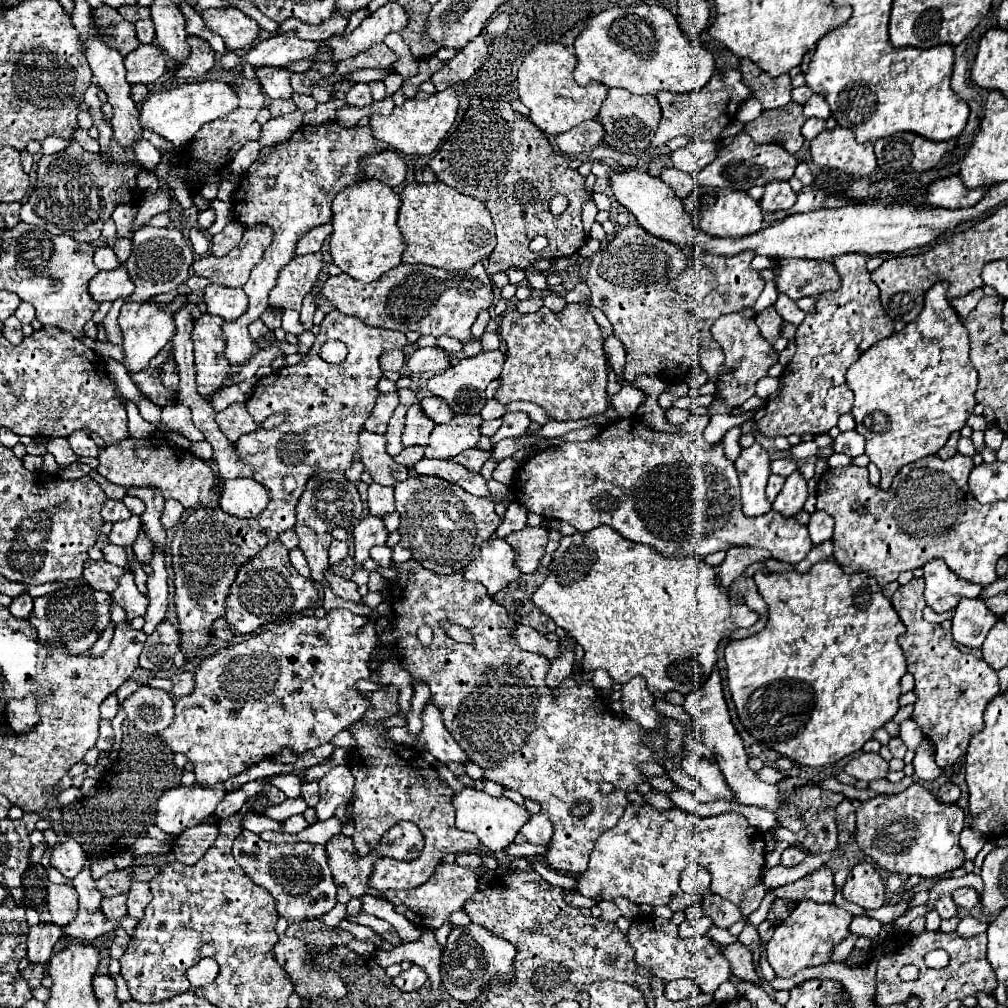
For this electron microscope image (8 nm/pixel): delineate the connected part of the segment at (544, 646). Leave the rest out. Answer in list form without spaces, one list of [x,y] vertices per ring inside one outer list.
[[[515,624],[513,638],[517,640],[517,644],[519,644],[523,650],[539,652],[539,654],[547,656],[549,660],[553,660],[553,656],[557,656],[557,642],[547,640],[543,634],[539,634],[537,630],[533,630],[531,626]]]

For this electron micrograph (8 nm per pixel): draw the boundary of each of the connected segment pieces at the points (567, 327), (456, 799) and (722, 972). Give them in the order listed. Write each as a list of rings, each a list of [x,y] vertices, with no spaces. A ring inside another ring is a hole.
[[[567,304],[561,312],[551,312],[549,308],[531,314],[505,312],[499,332],[507,344],[507,360],[497,378],[501,384],[495,392],[497,402],[533,402],[553,420],[591,418],[609,408],[607,358],[603,352],[601,326],[587,308]]]
[[[471,786],[455,792],[451,802],[457,810],[457,828],[477,834],[477,838],[485,848],[489,848],[489,852],[499,852],[507,848],[521,830],[521,826],[529,820],[529,814],[523,806],[517,806],[509,798],[491,798],[485,790],[475,790]]]
[[[639,916],[631,924],[627,938],[635,950],[635,962],[651,970],[655,976],[663,978],[665,982],[677,980],[677,978],[691,978],[701,986],[705,994],[713,994],[719,988],[719,984],[731,976],[729,962],[725,960],[725,956],[719,952],[719,948],[713,944],[709,936],[679,938],[677,926],[671,924],[670,919]]]

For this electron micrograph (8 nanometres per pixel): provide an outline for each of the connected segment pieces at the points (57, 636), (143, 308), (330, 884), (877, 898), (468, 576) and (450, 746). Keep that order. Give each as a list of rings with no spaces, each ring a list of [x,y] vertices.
[[[89,584],[81,586],[65,586],[45,596],[33,598],[35,608],[31,612],[29,622],[37,630],[37,638],[41,644],[61,644],[71,654],[81,654],[101,636],[101,632],[111,622],[111,594],[103,590],[95,590]]]
[[[127,302],[119,312],[119,328],[123,334],[123,344],[121,344],[125,352],[123,364],[131,374],[135,374],[149,368],[149,362],[171,340],[171,336],[175,334],[175,318],[173,318],[173,312],[159,310],[155,302],[143,302],[143,304]]]
[[[243,830],[235,842],[233,842],[233,856],[237,860],[237,864],[245,870],[245,874],[259,886],[263,886],[265,890],[269,890],[277,902],[277,912],[281,916],[287,918],[287,922],[297,922],[297,920],[305,920],[305,918],[319,918],[323,914],[327,914],[329,910],[333,910],[333,906],[337,904],[335,894],[337,894],[337,884],[331,876],[331,868],[327,864],[327,852],[323,844],[269,844],[265,840],[261,840],[257,834]]]
[[[869,862],[853,866],[843,886],[843,896],[861,908],[881,908],[885,904],[885,884],[875,866]]]
[[[491,538],[481,544],[481,552],[475,560],[463,570],[465,580],[481,582],[489,596],[503,590],[511,580],[519,578],[519,568],[513,564],[513,548],[503,538]]]
[[[433,700],[425,704],[421,712],[421,720],[423,720],[423,728],[417,734],[417,742],[413,744],[413,748],[417,750],[427,748],[441,762],[467,762],[465,752],[459,748],[459,744],[445,728],[441,710],[435,706]]]

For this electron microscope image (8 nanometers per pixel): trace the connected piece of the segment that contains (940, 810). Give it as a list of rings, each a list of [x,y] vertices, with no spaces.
[[[913,782],[901,794],[895,794],[895,796],[877,794],[875,798],[861,802],[861,806],[857,808],[855,840],[857,840],[859,848],[867,856],[871,856],[879,864],[879,868],[883,868],[889,874],[899,874],[899,876],[919,874],[925,878],[933,878],[933,876],[941,876],[941,874],[953,872],[955,868],[963,866],[965,852],[959,844],[959,834],[965,828],[963,818],[965,818],[965,810],[961,806],[943,804],[931,794],[931,790],[925,784]]]

